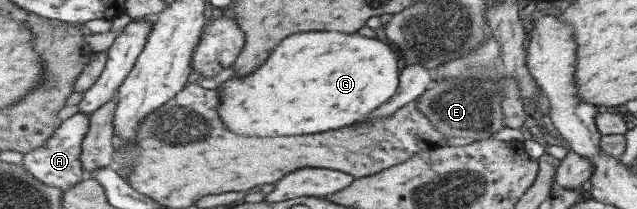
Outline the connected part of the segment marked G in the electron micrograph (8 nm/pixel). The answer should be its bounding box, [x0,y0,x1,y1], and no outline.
[219,31,401,135]

